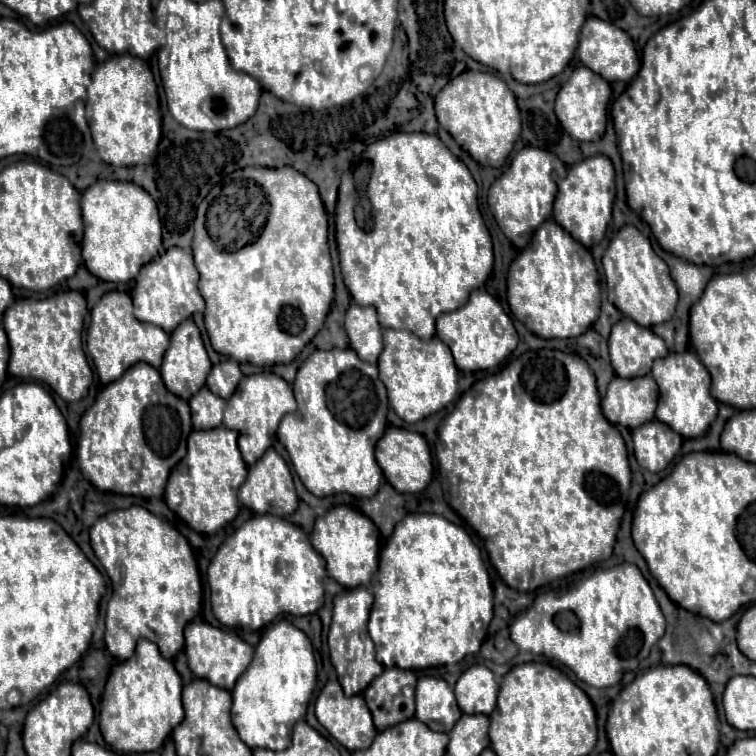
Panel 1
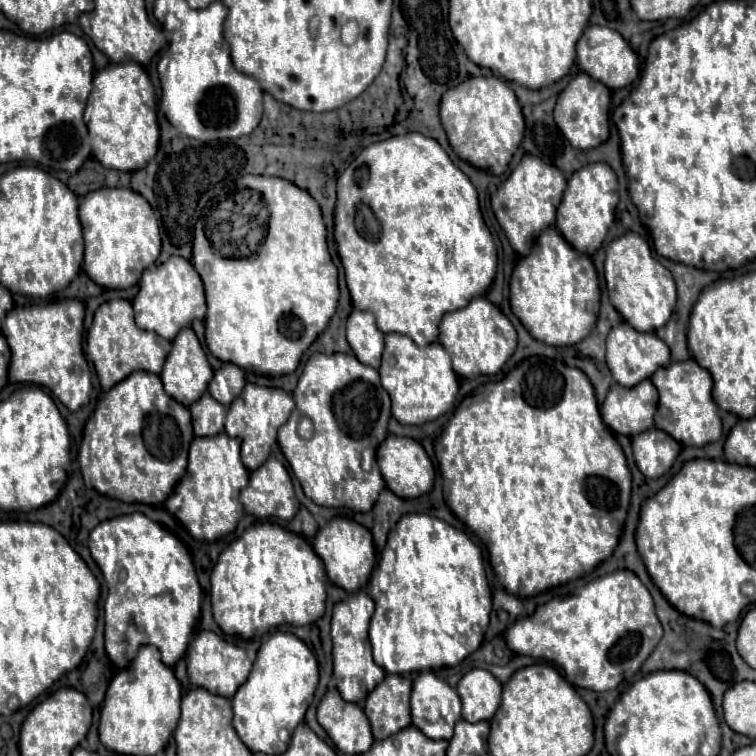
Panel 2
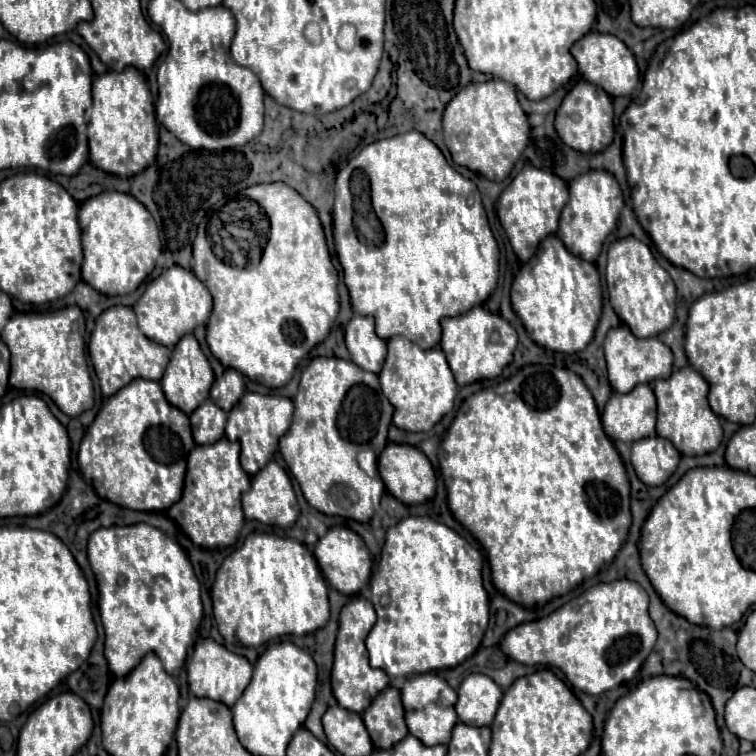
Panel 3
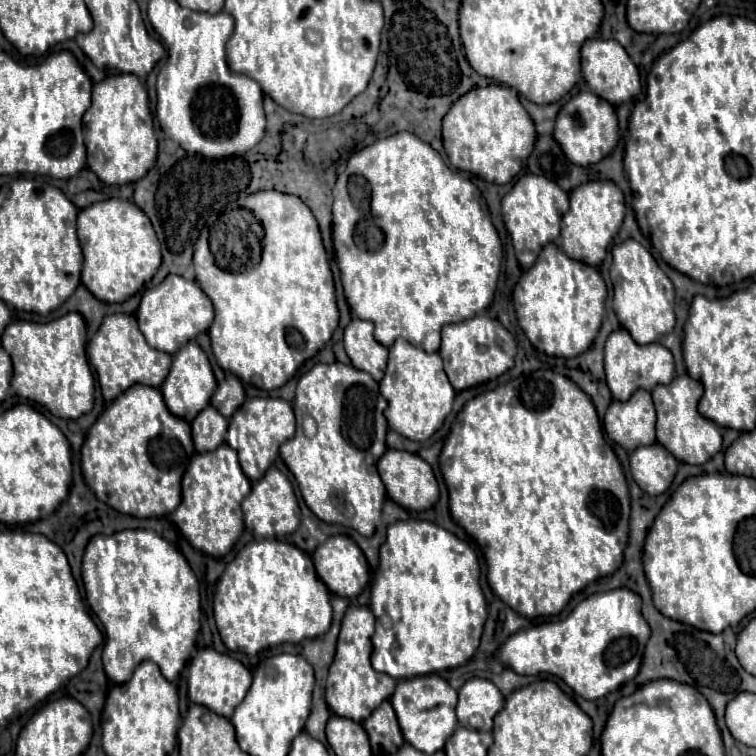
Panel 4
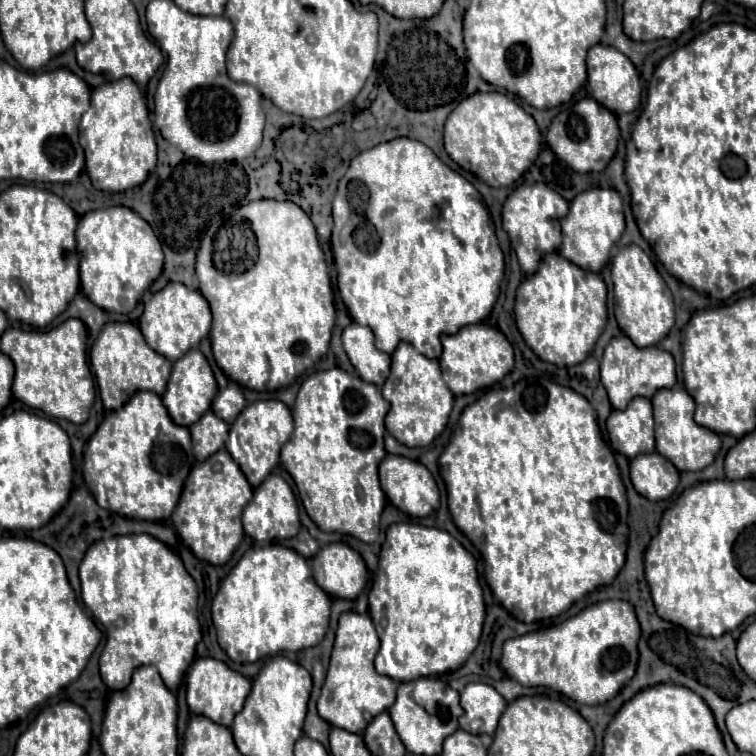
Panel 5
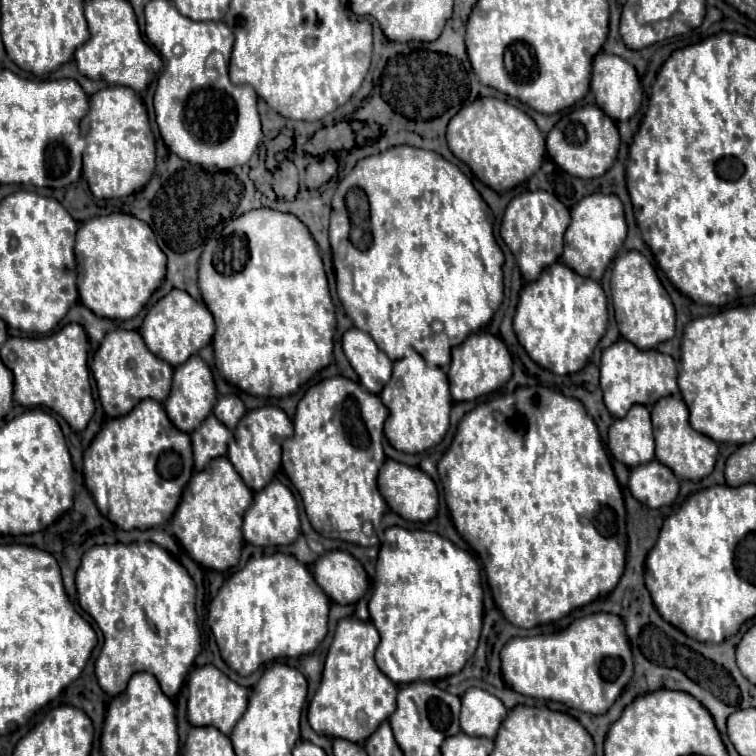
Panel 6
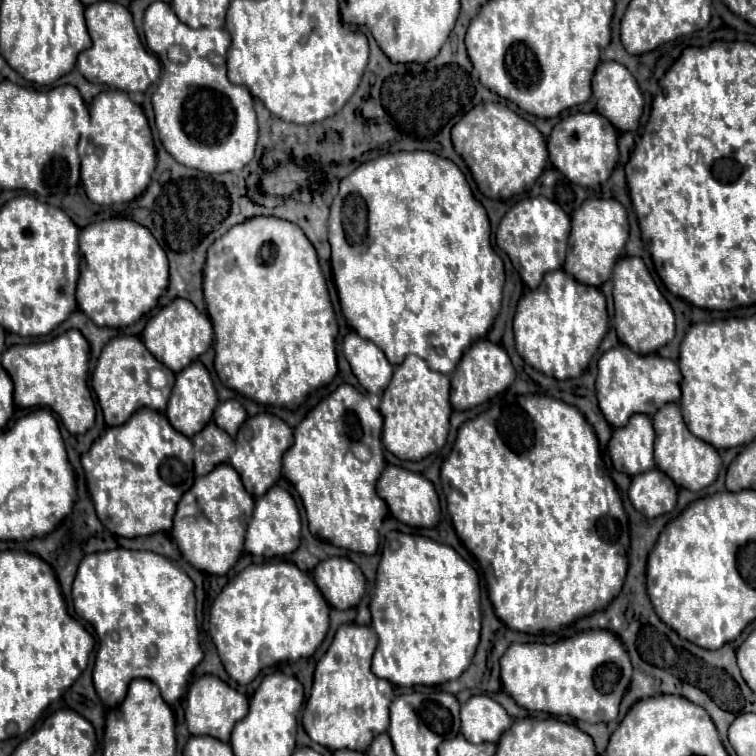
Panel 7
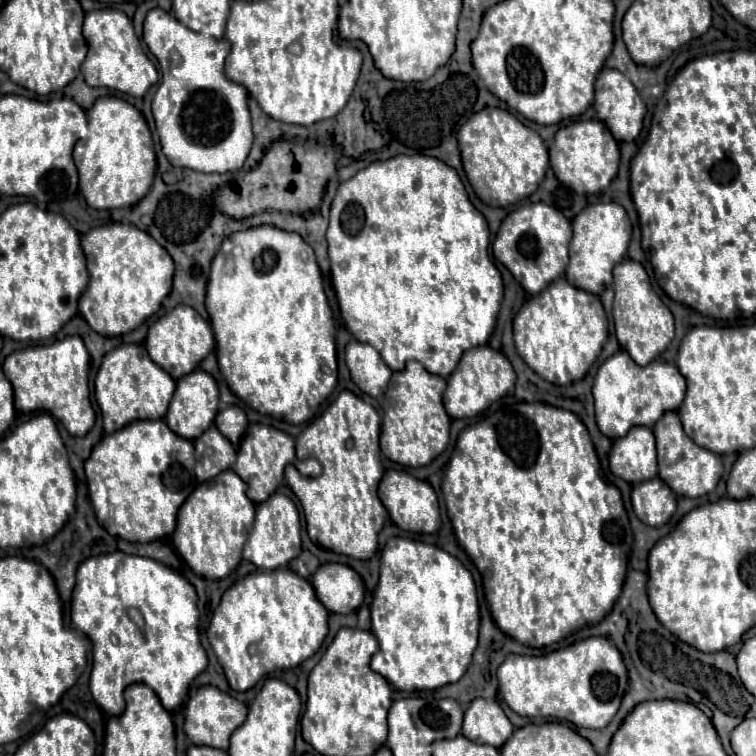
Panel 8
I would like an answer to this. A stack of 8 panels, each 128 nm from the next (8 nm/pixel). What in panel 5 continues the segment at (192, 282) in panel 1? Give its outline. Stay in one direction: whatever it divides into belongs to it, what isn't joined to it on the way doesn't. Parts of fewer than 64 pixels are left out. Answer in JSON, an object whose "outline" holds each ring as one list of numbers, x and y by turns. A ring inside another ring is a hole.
{"outline":[[168,284,160,292,152,294,150,300,144,304,144,314,140,316,140,332,144,334,148,346,168,358,170,362,176,362,180,356,184,356,190,348,196,348,202,338,208,336,212,326,212,314,208,308,208,302,198,290,190,290,184,284]]}

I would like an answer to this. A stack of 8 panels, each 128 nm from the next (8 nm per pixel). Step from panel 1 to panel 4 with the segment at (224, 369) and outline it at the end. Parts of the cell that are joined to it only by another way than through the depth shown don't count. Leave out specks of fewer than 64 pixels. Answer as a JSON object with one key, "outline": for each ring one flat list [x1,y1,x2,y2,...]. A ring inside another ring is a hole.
{"outline":[[228,374,226,380,216,388,210,404,226,418,230,418,234,414,234,410,244,402,244,388,242,388,242,382]]}

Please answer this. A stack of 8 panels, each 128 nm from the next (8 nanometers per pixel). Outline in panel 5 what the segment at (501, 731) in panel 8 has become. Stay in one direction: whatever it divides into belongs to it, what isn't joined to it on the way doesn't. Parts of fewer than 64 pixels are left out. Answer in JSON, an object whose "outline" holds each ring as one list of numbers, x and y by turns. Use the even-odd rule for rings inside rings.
{"outline":[[472,682,460,694,460,704,464,714,460,718,460,728,472,734,494,734,498,718,506,708,506,700,488,684]]}

